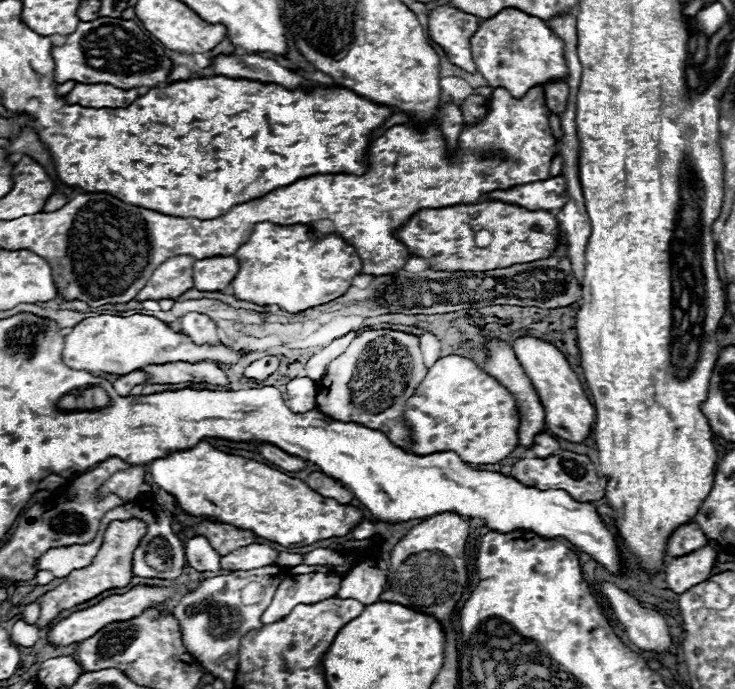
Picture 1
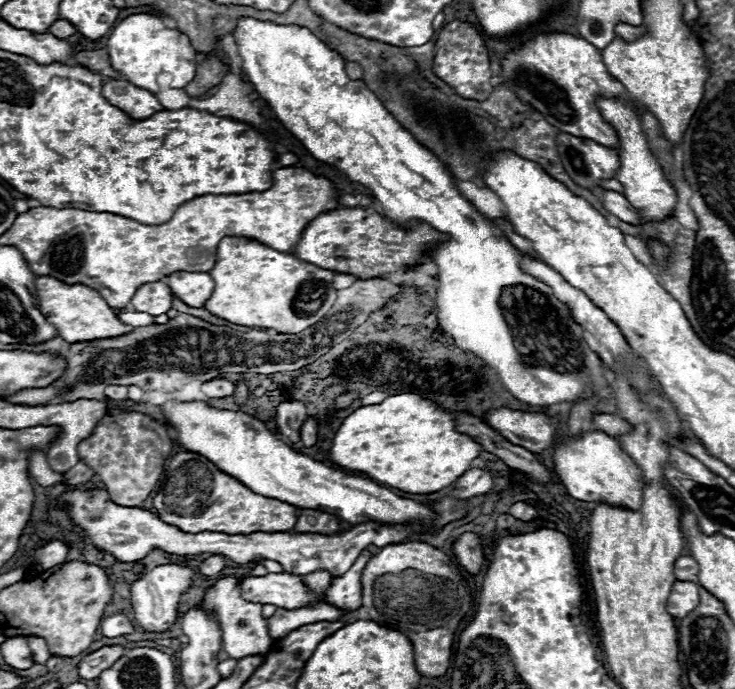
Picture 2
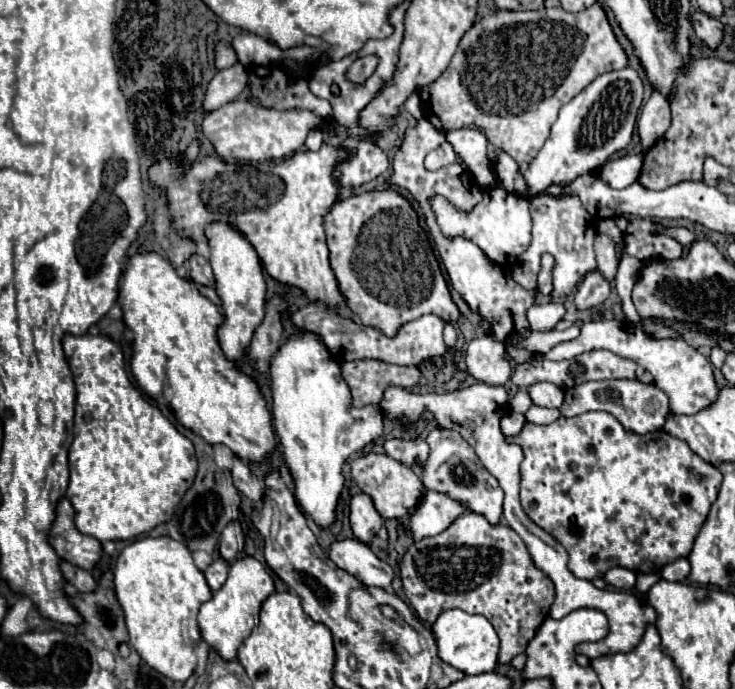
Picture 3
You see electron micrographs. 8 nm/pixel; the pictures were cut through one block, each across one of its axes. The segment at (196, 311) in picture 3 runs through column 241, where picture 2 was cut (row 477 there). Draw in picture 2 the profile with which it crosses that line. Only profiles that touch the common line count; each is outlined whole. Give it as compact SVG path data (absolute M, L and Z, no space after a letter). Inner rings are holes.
M406 392L388 396L382 404L354 410L340 424L328 450L330 462L364 472L372 480L408 494L432 494L460 478L482 446L470 436L454 430L452 414L428 398Z

